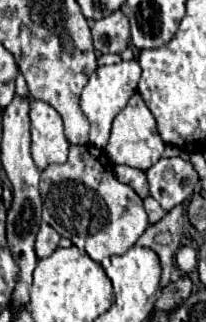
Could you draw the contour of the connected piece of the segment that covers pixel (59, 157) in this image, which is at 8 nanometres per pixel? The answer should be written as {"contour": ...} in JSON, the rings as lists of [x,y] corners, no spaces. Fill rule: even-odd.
{"contour":[[[39,99],[31,101],[31,113],[29,115],[31,115],[31,155],[33,155],[33,161],[35,161],[37,169],[43,171],[51,163],[63,163],[63,161],[67,161],[69,141],[63,135],[61,115],[49,103],[39,101]]]}

